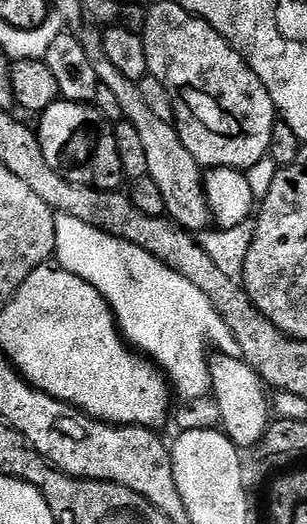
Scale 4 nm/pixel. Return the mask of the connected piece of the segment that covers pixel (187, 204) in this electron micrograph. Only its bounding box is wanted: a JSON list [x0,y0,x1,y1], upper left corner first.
[86,45,210,232]

